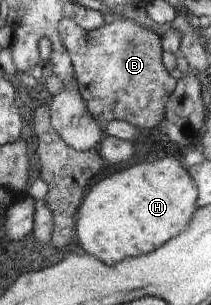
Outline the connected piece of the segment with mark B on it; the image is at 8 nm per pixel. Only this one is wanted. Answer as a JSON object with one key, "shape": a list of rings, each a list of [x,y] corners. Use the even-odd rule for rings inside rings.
{"shape":[[[62,18],[58,32],[66,47],[74,67],[74,76],[82,100],[86,102],[89,113],[105,125],[112,120],[126,120],[136,128],[156,128],[166,116],[166,102],[176,88],[176,79],[170,76],[162,60],[161,36],[146,26],[136,24],[134,19],[116,20],[102,25],[96,30],[88,30],[72,18]]]}

